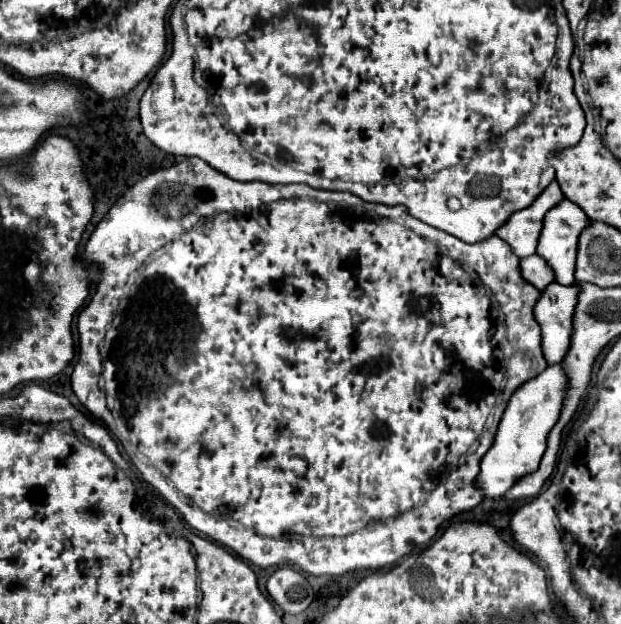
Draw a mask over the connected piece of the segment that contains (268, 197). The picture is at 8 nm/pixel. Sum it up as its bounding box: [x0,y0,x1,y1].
[71,158,547,576]

